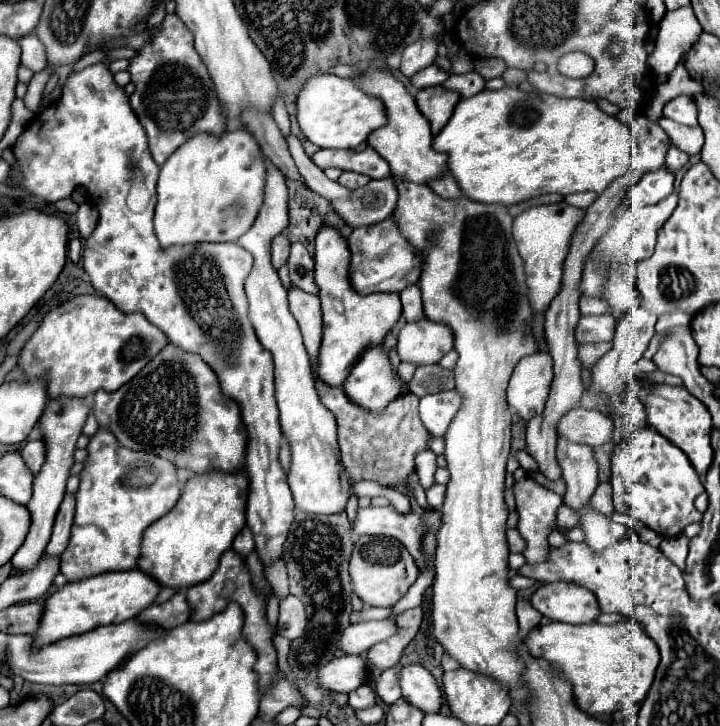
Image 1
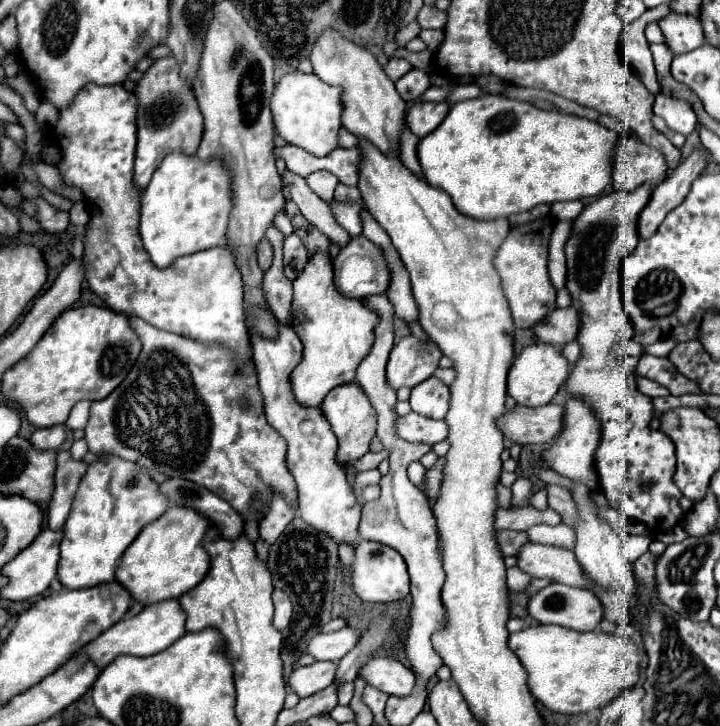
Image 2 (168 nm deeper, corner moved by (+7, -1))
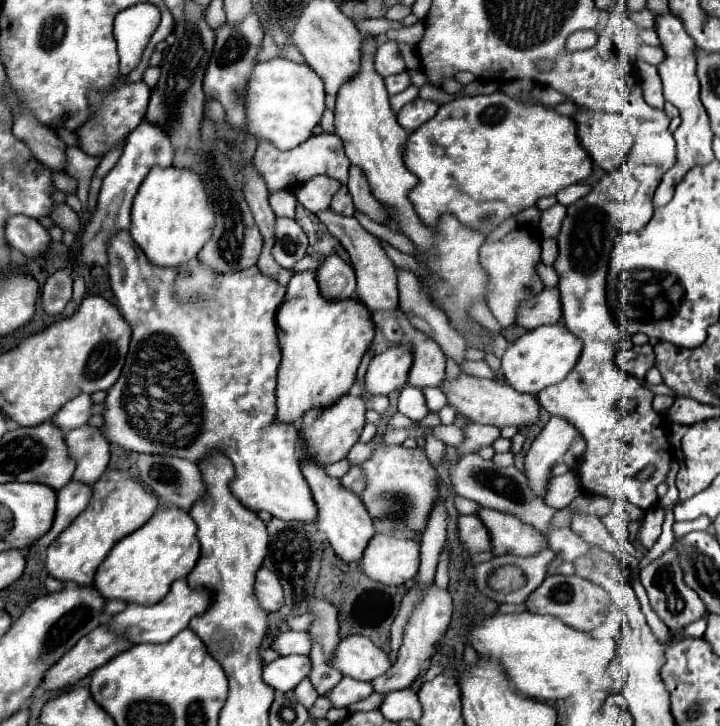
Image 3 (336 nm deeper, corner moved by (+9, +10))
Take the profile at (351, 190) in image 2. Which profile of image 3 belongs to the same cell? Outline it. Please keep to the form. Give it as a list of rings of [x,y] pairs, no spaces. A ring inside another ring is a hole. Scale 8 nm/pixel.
[[[345,185],[335,193],[335,197],[333,197],[333,201],[331,201],[331,209],[333,209],[335,213],[339,213],[339,215],[353,215],[353,213],[355,213],[353,201],[351,201],[349,191],[347,191]]]

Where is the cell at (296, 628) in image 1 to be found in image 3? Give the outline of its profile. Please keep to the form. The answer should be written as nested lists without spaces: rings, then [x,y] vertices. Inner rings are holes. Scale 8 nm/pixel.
[[[261,567],[255,575],[255,593],[257,593],[259,605],[265,611],[275,613],[281,609],[283,589],[281,589],[281,583],[277,581],[277,575],[273,571],[269,571],[267,567]]]

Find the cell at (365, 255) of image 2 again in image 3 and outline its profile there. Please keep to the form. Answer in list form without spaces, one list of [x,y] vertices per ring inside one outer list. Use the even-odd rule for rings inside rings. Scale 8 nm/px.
[[[329,255],[315,271],[319,291],[329,301],[351,299],[355,293],[355,271],[339,255]]]

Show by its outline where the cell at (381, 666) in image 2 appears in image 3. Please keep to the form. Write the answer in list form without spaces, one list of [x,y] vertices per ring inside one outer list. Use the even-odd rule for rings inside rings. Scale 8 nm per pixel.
[[[349,635],[341,639],[329,659],[329,665],[359,681],[373,681],[373,677],[379,677],[391,667],[387,653],[363,635]]]

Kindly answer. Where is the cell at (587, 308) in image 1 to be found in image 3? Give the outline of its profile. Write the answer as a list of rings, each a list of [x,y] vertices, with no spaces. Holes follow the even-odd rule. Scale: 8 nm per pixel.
[[[537,263],[535,269],[537,269],[537,275],[541,277],[541,281],[543,281],[545,287],[557,287],[557,273],[555,273],[553,267],[547,267],[543,263]]]

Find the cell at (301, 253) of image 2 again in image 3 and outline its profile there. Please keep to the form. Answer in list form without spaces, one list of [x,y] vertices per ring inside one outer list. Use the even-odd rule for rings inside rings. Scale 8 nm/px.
[[[277,217],[275,245],[273,245],[275,261],[281,267],[291,269],[297,261],[305,257],[305,251],[307,251],[307,235],[297,225],[297,221],[287,217]]]

